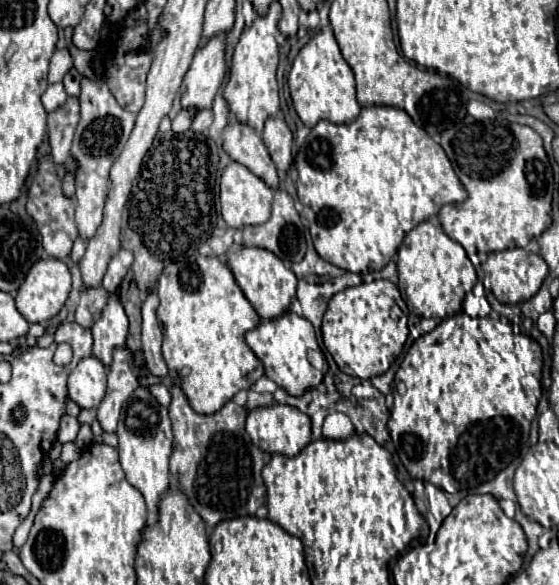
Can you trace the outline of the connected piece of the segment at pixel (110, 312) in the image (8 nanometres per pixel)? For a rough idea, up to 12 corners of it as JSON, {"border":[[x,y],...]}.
{"border":[[116,294],[92,326],[92,354],[104,366],[126,344],[128,318]]}

